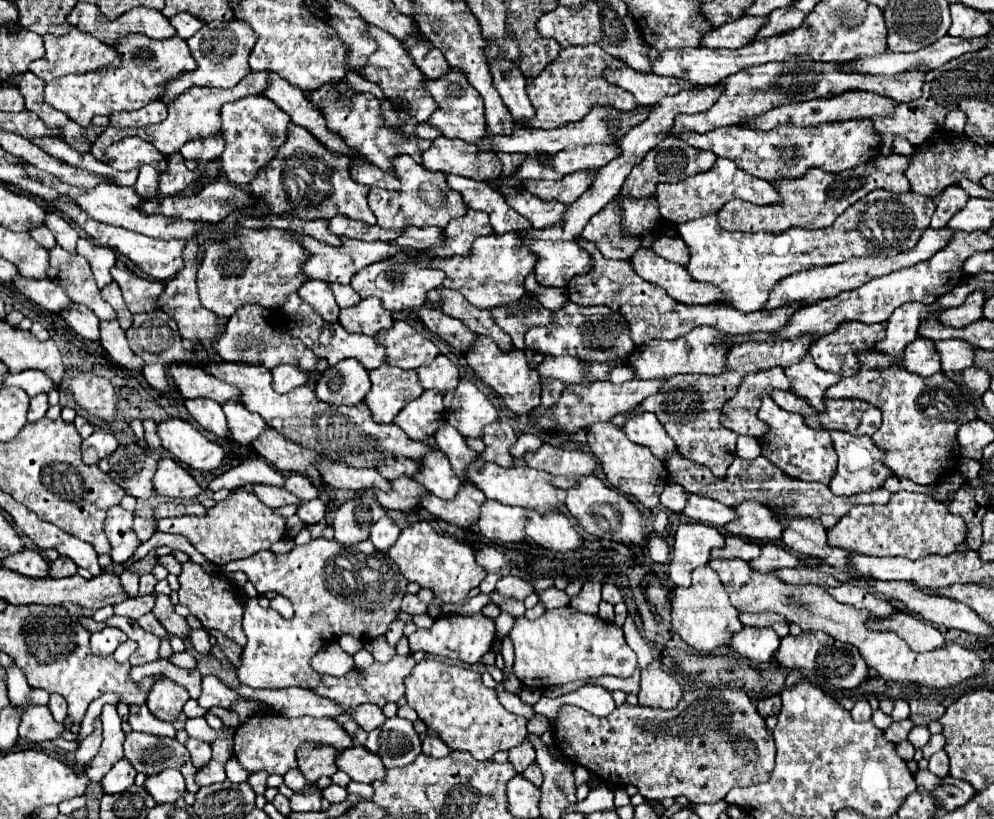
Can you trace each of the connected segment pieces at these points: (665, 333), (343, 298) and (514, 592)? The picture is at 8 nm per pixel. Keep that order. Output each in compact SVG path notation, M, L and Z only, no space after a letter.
M582 237L576 239L578 245L582 245L592 261L594 261L594 269L586 275L578 275L570 281L568 295L570 301L578 303L578 305L606 305L612 311L618 311L622 315L626 315L626 321L630 323L630 337L634 339L634 345L642 345L646 341L652 339L678 339L680 335L686 335L690 329L694 327L714 327L718 331L730 333L730 335L746 335L746 333L770 333L770 331L778 331L778 327L782 327L782 323L786 323L786 319L790 319L790 315L794 315L794 311L798 311L798 307L786 307L786 311L774 311L774 315L766 315L766 311L754 311L754 313L742 313L736 311L730 305L722 305L722 303L714 303L714 305L682 305L676 303L674 299L670 299L666 295L666 291L662 291L662 287L654 287L652 283L646 283L642 277L638 277L634 273L634 269L630 267L628 261L614 261L614 259L606 259L600 255L598 249L594 249L594 243L586 243Z
M330 283L330 289L336 297L336 303L340 307L354 307L360 301L360 295L350 287L350 285L342 285L342 283Z
M513 575L500 579L498 585L496 585L496 591L498 591L500 595L510 595L510 597L520 599L520 601L522 601L524 597L528 597L528 595L534 593L531 581Z

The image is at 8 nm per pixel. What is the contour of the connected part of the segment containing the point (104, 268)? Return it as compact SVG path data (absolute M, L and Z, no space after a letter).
M78 239L76 253L88 259L90 269L92 269L92 275L94 275L94 281L96 281L98 287L104 287L106 283L112 281L110 269L112 269L114 263L116 263L116 255L114 255L112 249L94 245L94 243L90 243L88 239Z

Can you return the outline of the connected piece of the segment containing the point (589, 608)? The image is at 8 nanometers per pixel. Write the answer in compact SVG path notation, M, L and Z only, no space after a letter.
M588 581L588 583L582 585L580 593L572 597L570 605L576 607L578 611L582 611L582 613L596 615L600 601L602 601L602 597L600 597L600 583L598 581Z

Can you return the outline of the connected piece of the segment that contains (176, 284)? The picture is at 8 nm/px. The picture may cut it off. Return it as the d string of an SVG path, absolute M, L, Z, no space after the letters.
M192 239L192 241L186 243L186 251L184 251L186 267L174 279L170 279L166 283L164 293L158 297L158 307L164 313L168 313L170 317L174 317L174 321L178 323L180 337L186 337L190 341L204 341L204 339L212 341L222 333L222 321L212 311L206 311L198 301L198 293L196 293L196 269L198 269L196 255L198 255L198 239Z

